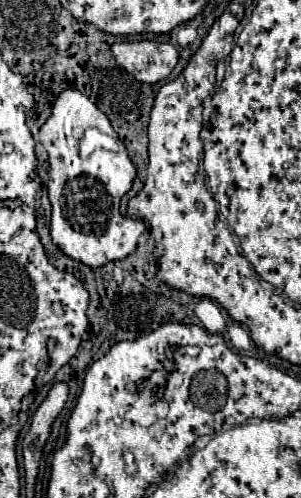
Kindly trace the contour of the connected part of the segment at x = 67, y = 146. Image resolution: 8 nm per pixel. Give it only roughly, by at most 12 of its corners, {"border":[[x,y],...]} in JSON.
{"border":[[77,89],[39,141],[51,239],[87,267],[131,255],[143,221],[119,213],[127,149],[79,157],[85,129],[117,135]]}

